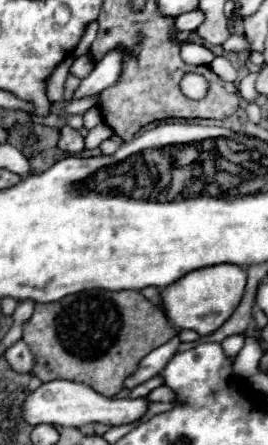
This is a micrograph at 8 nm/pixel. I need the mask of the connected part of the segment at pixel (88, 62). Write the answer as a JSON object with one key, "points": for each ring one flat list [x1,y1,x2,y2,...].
{"points":[[89,53,79,57,79,59,75,59,75,63,71,67,71,73,75,73,75,77,79,77,79,79,87,77,91,71,93,71,93,59,91,59]]}

